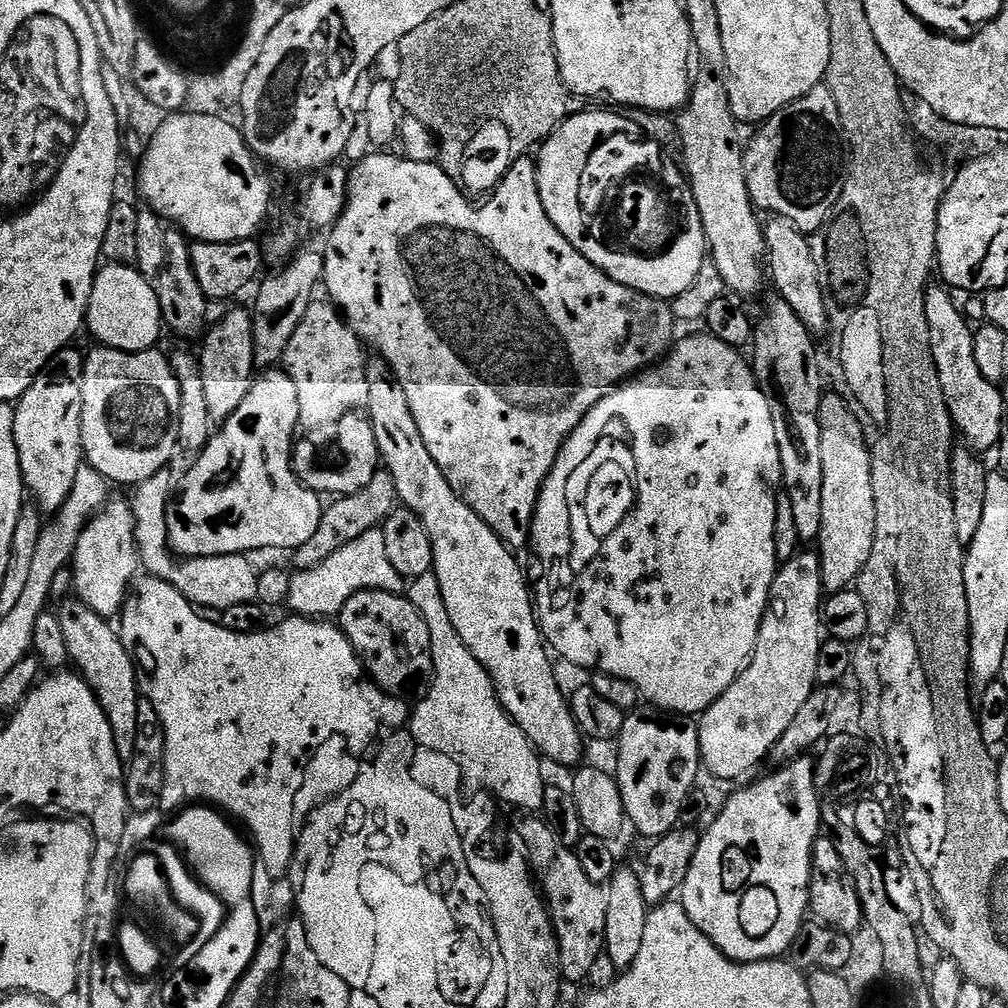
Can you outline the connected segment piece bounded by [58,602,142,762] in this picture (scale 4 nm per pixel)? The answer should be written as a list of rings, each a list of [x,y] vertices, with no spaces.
[[[73,602],[58,608],[62,622],[62,635],[66,637],[66,650],[75,671],[84,677],[94,690],[104,711],[104,719],[110,722],[114,734],[114,746],[120,759],[127,762],[134,754],[134,742],[138,742],[138,706],[142,699],[139,684],[136,683],[136,664],[120,640],[119,631],[112,628],[107,619],[99,616],[90,606]]]

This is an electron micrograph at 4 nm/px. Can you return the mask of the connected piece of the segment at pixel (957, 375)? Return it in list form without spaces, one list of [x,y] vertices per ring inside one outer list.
[[[932,286],[925,291],[924,313],[928,323],[928,344],[932,347],[934,366],[938,370],[948,412],[952,416],[955,431],[959,435],[961,432],[973,449],[995,449],[1000,443],[1000,436],[1006,430],[1004,396],[996,389],[999,387],[986,379],[982,370],[978,370],[978,362],[974,358],[973,325],[968,325],[967,318],[952,301],[953,293],[947,287],[939,287]]]

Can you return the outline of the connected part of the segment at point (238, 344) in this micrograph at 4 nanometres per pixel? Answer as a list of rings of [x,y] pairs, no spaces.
[[[246,307],[225,311],[221,320],[215,321],[205,331],[199,345],[198,359],[202,374],[202,391],[206,394],[206,410],[213,422],[223,422],[242,406],[242,398],[254,383],[254,330],[252,312]]]

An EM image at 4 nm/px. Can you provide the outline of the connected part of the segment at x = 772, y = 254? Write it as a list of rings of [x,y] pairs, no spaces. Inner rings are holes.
[[[772,216],[763,225],[764,246],[766,249],[766,268],[770,273],[770,280],[776,283],[775,291],[798,314],[798,318],[813,334],[824,332],[828,328],[828,304],[824,301],[822,283],[822,268],[816,265],[816,256],[808,245],[809,237],[794,227],[792,223],[781,216]]]

